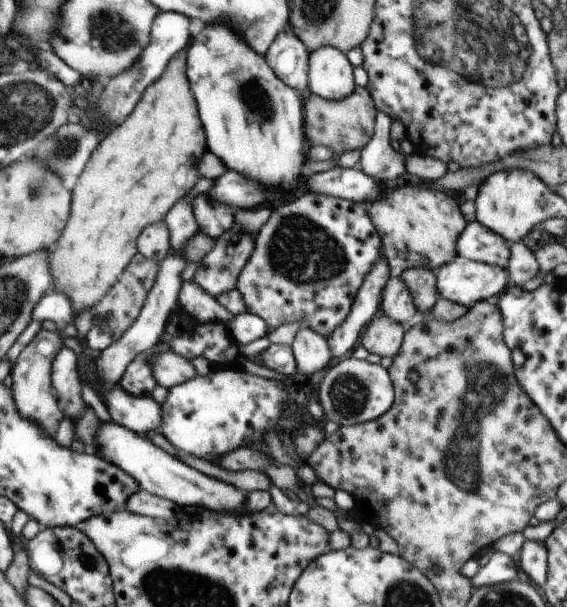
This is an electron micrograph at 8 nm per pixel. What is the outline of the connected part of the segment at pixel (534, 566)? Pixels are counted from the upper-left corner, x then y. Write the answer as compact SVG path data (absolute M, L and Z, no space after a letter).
M528 540L520 551L520 562L516 564L520 566L518 570L524 571L530 580L541 587L547 580L547 554L544 543Z

